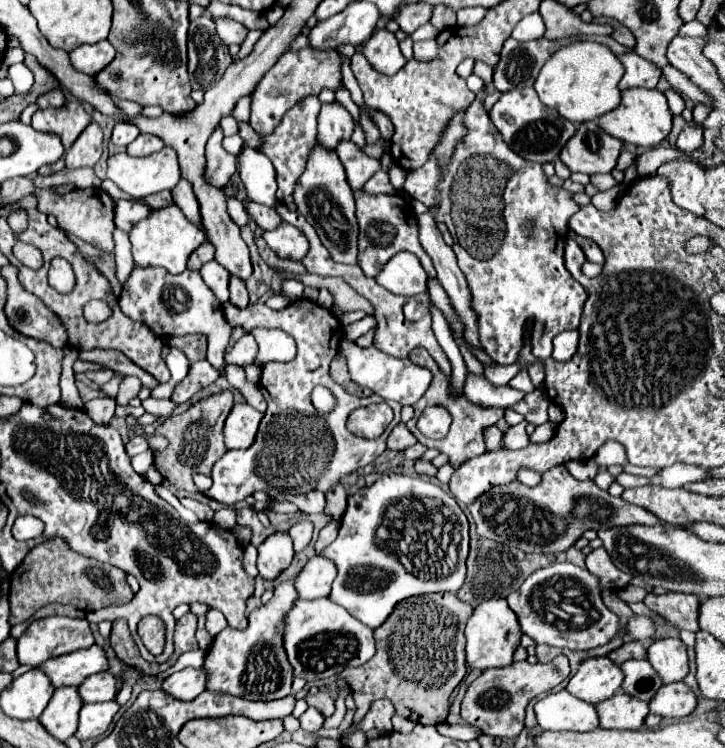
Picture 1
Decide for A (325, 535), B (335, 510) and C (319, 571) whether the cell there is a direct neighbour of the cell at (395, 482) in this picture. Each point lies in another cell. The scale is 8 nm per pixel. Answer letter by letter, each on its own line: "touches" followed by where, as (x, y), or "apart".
A: touches (332, 540)
B: touches (345, 508)
C: touches (337, 571)

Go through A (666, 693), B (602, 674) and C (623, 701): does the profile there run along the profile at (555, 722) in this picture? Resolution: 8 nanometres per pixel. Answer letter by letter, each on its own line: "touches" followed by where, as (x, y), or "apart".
A: apart
B: touches (579, 697)
C: touches (597, 716)

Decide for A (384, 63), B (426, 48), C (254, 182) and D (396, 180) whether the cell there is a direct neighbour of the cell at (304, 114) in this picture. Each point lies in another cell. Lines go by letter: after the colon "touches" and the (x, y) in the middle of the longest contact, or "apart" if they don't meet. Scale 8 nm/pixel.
A: apart
B: apart
C: touches (274, 173)
D: apart

